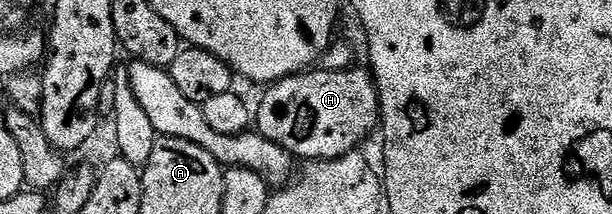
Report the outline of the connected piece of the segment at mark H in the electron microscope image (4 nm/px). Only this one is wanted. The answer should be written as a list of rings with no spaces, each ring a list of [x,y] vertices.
[[[323,66],[317,67],[315,70],[306,72],[298,72],[294,76],[287,76],[281,80],[277,80],[274,84],[269,84],[263,89],[264,97],[260,100],[260,105],[255,105],[254,108],[254,128],[266,138],[270,138],[270,142],[274,142],[278,146],[282,146],[282,150],[286,150],[294,158],[301,156],[301,161],[311,162],[314,160],[336,160],[339,156],[345,156],[347,152],[355,152],[361,147],[360,143],[371,134],[372,131],[377,131],[380,124],[380,95],[376,89],[376,79],[372,77],[371,71],[367,67],[359,68],[353,66],[347,70],[333,70]]]

